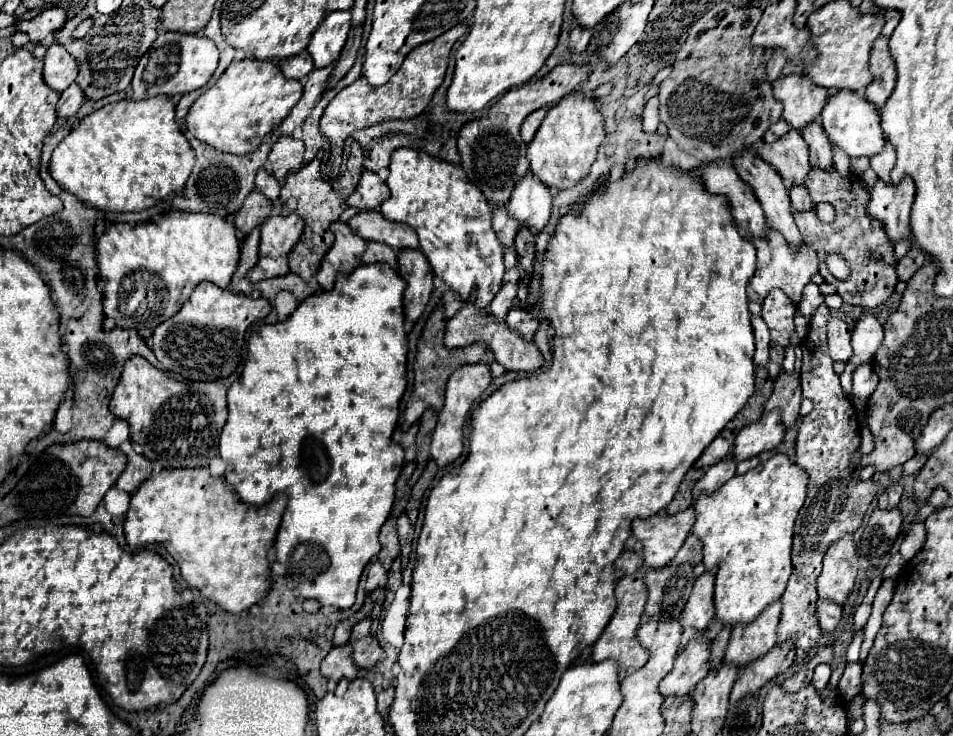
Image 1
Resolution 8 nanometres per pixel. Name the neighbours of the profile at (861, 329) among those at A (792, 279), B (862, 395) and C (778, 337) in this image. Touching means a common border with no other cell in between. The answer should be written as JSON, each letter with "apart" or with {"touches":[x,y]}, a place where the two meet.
{"A":"apart","B":{"touches":[852,374]},"C":"apart"}

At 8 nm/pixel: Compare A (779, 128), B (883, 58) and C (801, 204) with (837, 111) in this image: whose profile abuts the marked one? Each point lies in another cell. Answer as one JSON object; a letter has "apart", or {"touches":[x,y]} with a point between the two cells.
{"A":"apart","B":{"touches":[870,102]},"C":"apart"}

